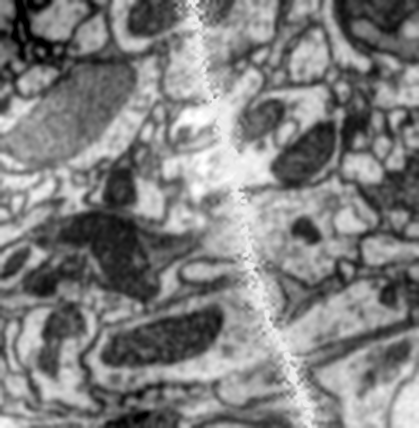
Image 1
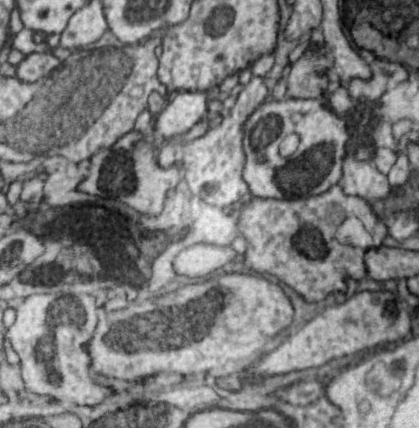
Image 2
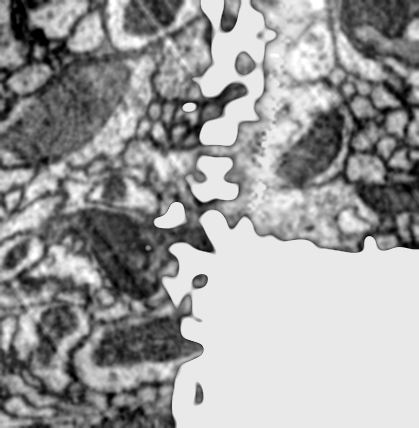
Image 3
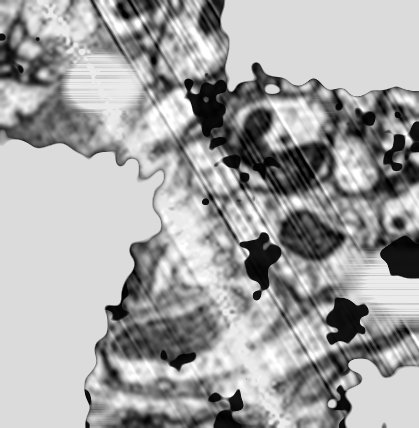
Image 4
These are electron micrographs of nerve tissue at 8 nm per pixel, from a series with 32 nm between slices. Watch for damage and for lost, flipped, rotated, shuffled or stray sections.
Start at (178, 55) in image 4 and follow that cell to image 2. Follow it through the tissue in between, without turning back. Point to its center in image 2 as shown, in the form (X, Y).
(231, 26)

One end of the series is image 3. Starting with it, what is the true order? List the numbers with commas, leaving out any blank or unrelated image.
3, 1, 2, 4

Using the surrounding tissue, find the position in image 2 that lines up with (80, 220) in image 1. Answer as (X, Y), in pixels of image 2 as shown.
(77, 208)

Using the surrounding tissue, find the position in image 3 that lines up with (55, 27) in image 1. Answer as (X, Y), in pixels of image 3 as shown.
(50, 26)

